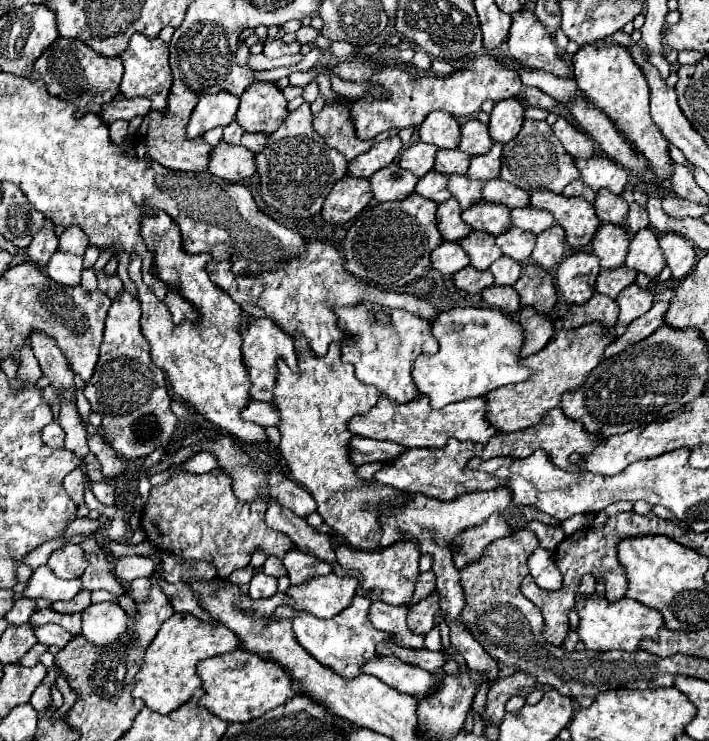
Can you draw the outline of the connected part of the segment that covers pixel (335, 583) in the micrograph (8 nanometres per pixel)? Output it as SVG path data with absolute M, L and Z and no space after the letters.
M328 574L300 586L290 586L288 594L294 598L296 610L306 610L316 618L334 618L352 604L356 586L356 578Z

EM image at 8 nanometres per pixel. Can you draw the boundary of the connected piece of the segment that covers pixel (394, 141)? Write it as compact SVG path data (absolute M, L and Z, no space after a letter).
M398 136L388 138L376 146L372 146L372 150L368 150L366 154L354 158L352 162L348 162L348 176L352 178L370 178L374 172L378 172L380 168L390 166L398 152L402 150L402 142Z

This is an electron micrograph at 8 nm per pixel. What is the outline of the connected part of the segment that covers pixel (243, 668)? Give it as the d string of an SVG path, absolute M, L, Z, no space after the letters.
M242 648L202 660L198 674L202 678L202 688L206 690L202 706L206 706L226 722L250 722L296 696L296 692L292 690L292 680L280 664L264 660Z

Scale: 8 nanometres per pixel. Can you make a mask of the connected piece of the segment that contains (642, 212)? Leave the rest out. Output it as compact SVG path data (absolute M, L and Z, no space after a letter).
M630 204L628 218L626 218L626 226L628 226L628 230L634 232L634 234L636 234L638 230L642 230L642 228L648 228L648 214L646 214L646 208L640 206L640 204L636 204L636 206Z

